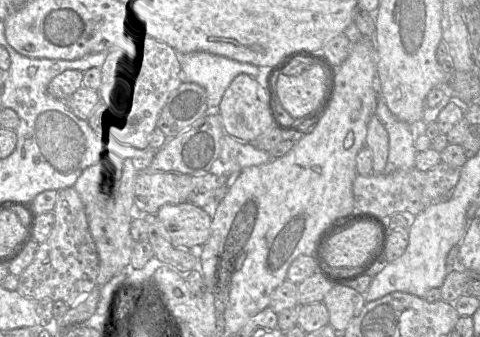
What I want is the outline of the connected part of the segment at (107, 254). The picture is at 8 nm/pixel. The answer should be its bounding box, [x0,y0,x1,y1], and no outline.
[73,154,140,286]

